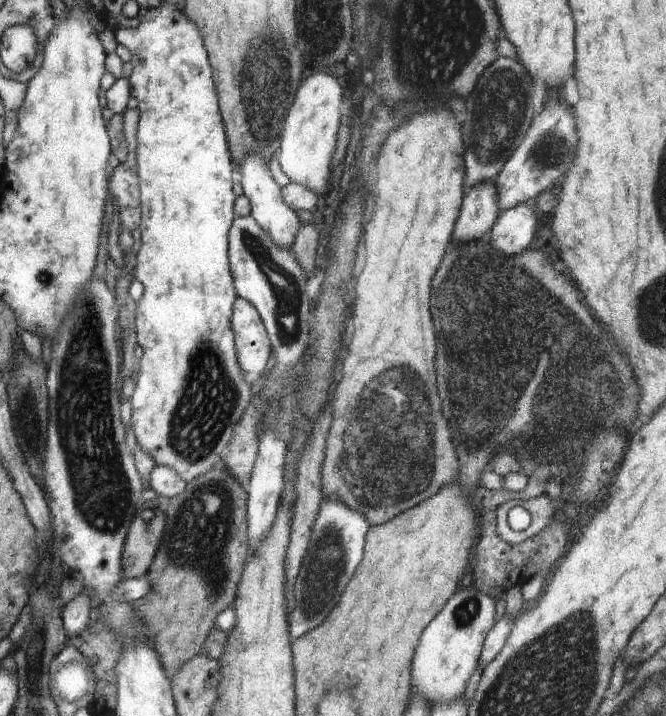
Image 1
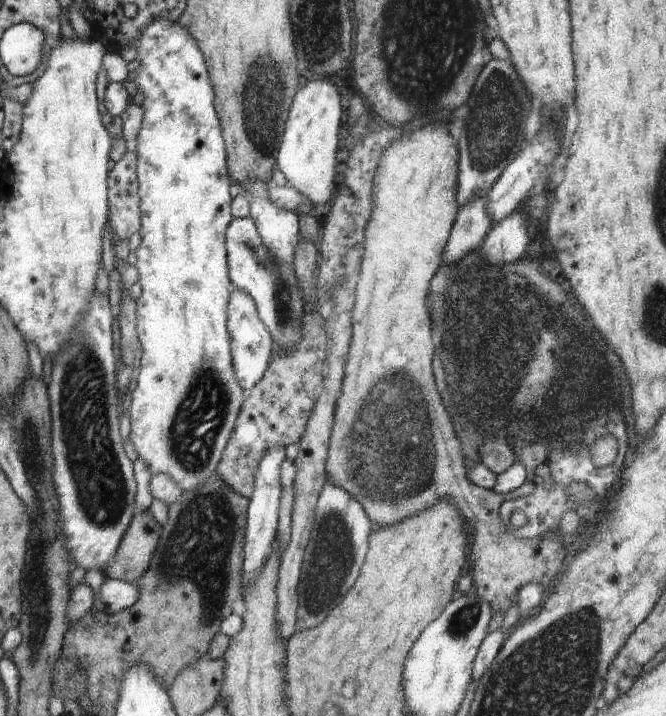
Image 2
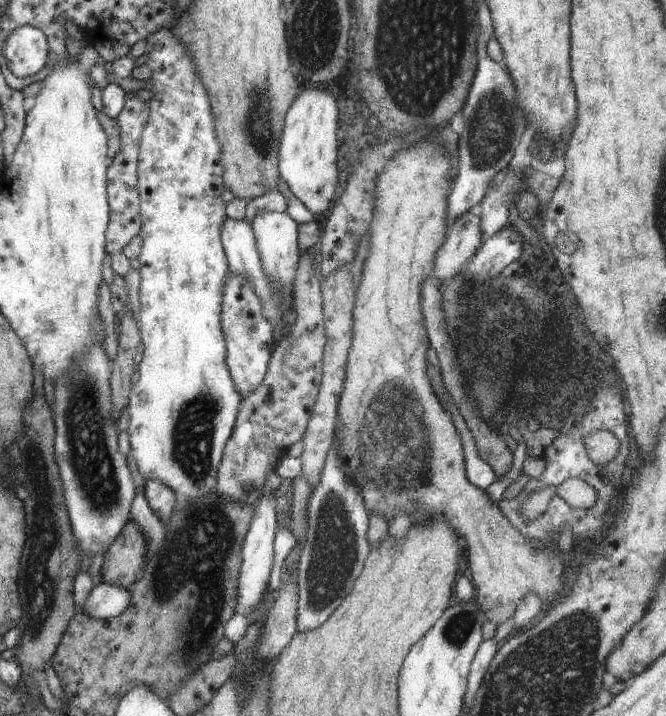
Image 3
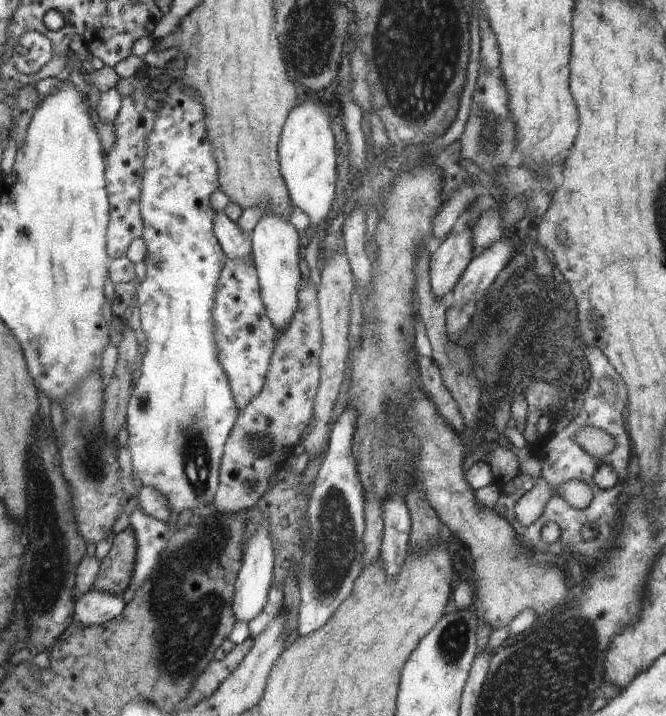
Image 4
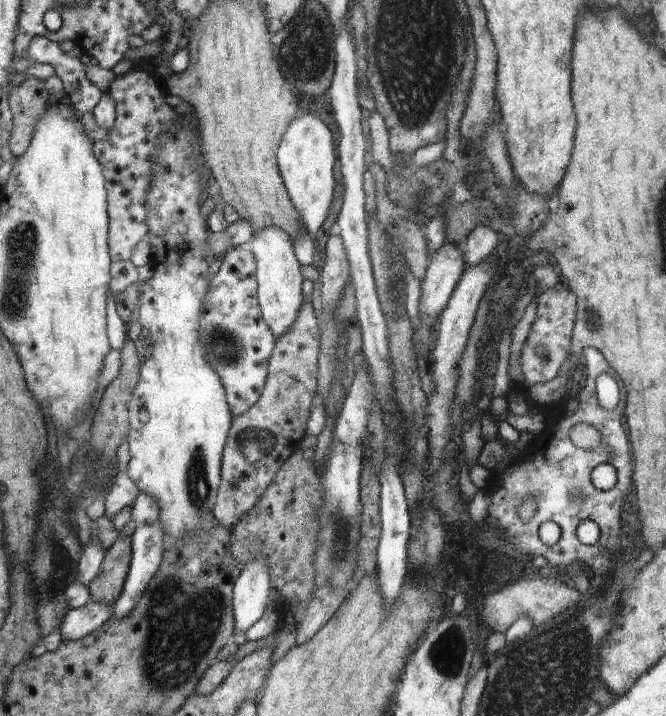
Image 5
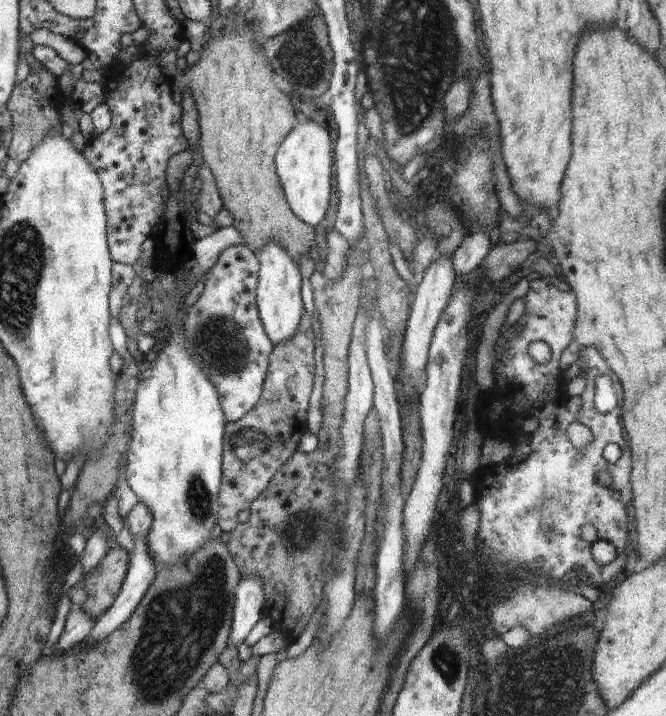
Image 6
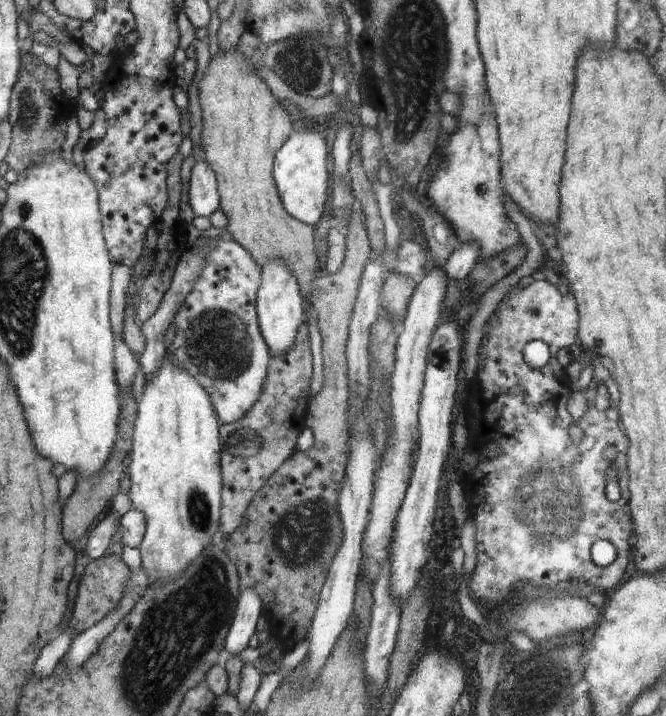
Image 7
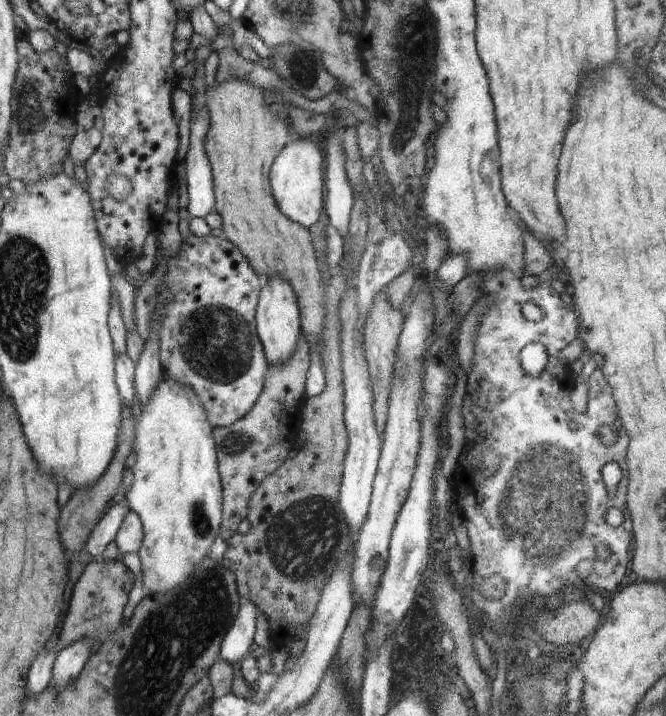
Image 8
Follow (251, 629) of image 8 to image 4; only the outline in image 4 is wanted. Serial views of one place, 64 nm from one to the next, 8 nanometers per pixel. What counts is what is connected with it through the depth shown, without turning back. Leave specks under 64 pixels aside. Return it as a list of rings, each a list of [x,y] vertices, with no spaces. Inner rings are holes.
[[[265,521],[257,531],[251,535],[247,546],[243,550],[242,566],[240,567],[233,596],[233,611],[238,621],[250,622],[256,618],[266,604],[270,586],[273,584],[274,551],[268,534],[269,521]]]

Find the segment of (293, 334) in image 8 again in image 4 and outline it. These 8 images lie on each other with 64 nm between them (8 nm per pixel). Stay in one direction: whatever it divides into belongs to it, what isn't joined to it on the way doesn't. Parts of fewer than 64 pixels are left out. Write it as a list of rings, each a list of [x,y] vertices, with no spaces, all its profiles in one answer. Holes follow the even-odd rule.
[[[264,216],[254,223],[250,234],[253,263],[257,270],[259,293],[266,309],[266,316],[279,334],[290,324],[297,311],[298,293],[301,288],[298,234],[294,225],[277,216]]]

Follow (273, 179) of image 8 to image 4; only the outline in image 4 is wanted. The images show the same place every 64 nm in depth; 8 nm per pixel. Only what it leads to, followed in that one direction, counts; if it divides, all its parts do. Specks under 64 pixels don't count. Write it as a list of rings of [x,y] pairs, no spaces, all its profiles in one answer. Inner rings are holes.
[[[302,96],[285,120],[279,143],[277,146],[279,156],[279,169],[288,189],[291,202],[296,208],[300,208],[308,218],[312,227],[312,239],[307,244],[306,256],[310,268],[309,279],[315,285],[316,290],[320,286],[320,271],[317,269],[317,252],[322,247],[323,230],[328,223],[328,214],[332,208],[334,192],[336,192],[336,144],[334,134],[330,126],[330,118],[324,109],[324,104],[312,104],[306,102]]]

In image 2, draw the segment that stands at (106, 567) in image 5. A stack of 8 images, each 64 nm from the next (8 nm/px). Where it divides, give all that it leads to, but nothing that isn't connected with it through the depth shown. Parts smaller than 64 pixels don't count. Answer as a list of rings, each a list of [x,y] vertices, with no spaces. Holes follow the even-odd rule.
[[[136,510],[107,566],[107,578],[137,583],[150,564],[160,530],[150,512]]]

